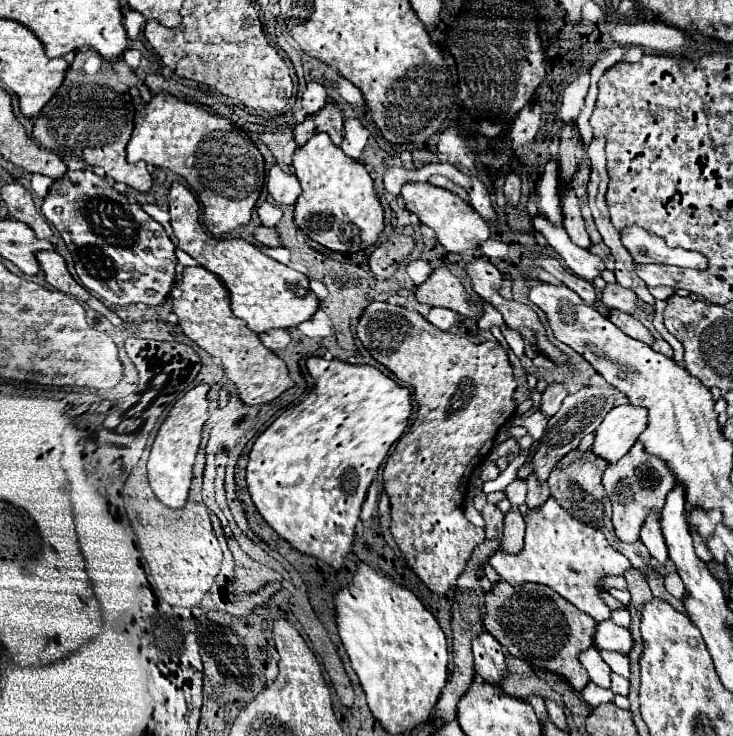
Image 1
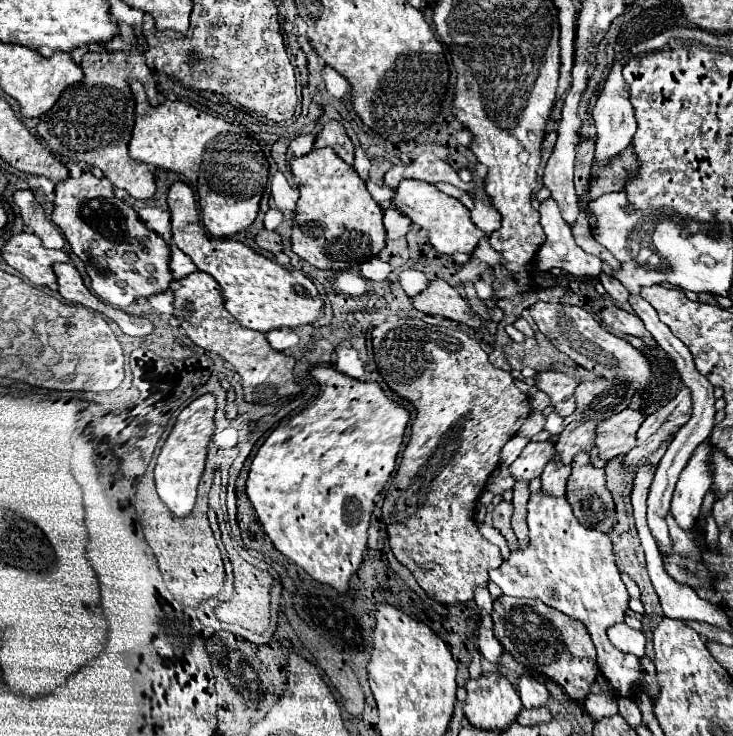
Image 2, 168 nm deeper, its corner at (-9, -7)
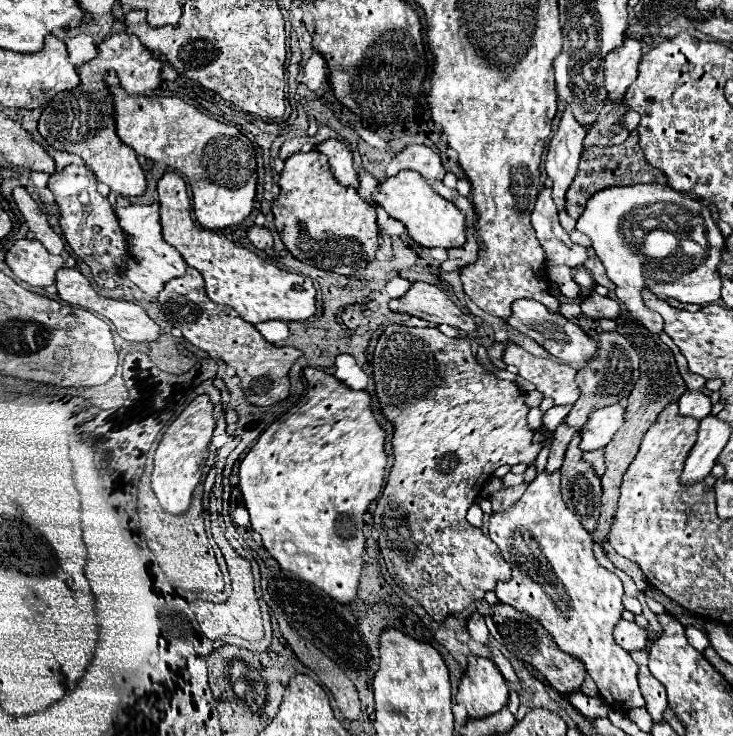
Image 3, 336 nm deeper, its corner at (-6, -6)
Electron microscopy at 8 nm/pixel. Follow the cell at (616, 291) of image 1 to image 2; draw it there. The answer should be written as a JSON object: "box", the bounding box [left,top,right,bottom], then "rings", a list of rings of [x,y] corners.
{"box":[599,273,629,305],"rings":[[[601,273],[601,275],[599,275],[599,281],[601,281],[601,285],[605,287],[605,291],[611,295],[611,299],[613,299],[615,303],[625,305],[625,303],[629,301],[629,291],[627,291],[615,277],[607,277],[605,273]]]}

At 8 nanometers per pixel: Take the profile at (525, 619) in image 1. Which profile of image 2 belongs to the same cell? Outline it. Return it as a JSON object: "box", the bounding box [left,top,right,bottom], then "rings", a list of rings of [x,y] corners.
{"box":[491,595,597,699],"rings":[[[507,595],[493,601],[491,617],[493,633],[507,653],[511,653],[525,667],[533,671],[537,669],[537,673],[561,685],[571,699],[585,699],[589,687],[595,683],[597,661],[593,641],[589,639],[589,631],[585,631],[583,623],[577,623],[577,619],[569,619],[569,615],[551,609],[537,599],[517,599]]]}

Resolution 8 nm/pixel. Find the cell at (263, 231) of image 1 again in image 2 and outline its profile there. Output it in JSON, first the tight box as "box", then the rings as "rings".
{"box":[255,229,283,255],"rings":[[[267,229],[259,231],[257,237],[255,237],[255,243],[257,243],[261,249],[265,249],[265,251],[269,251],[269,253],[273,253],[273,255],[283,249],[283,243],[281,243],[281,237],[279,237],[277,231],[267,231]]]}

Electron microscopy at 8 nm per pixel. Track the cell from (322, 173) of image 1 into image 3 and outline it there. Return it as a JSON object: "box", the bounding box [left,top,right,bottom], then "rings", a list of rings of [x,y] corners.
{"box":[272,150,378,276],"rings":[[[318,150],[292,154],[284,162],[278,186],[280,194],[272,206],[274,224],[296,260],[344,276],[366,268],[378,250],[376,210],[354,188],[342,188],[338,184],[324,154]]]}

